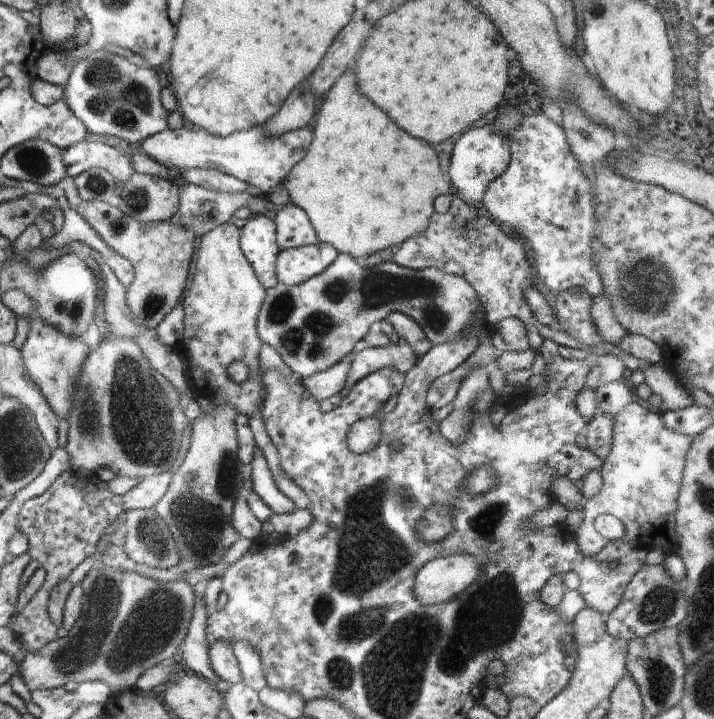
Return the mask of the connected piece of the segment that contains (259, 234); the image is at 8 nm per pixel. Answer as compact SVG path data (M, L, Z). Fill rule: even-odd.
M264 214L252 215L241 228L239 243L260 284L265 289L276 286L275 264L281 251L276 242L276 223Z

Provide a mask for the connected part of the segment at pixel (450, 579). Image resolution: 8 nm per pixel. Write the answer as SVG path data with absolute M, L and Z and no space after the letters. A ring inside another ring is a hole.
M469 554L432 559L416 573L413 593L425 605L452 600L477 579L481 570L481 560Z

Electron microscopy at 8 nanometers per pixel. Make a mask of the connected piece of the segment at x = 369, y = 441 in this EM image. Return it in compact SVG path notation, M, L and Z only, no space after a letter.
M368 417L356 421L347 434L347 445L352 452L370 453L379 444L381 422L379 417Z

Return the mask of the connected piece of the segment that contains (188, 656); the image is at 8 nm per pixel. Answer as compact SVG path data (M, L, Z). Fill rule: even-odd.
M197 598L184 642L179 649L177 659L188 665L188 668L208 680L222 695L229 684L214 672L209 659L209 642L207 641L207 610L203 598Z

